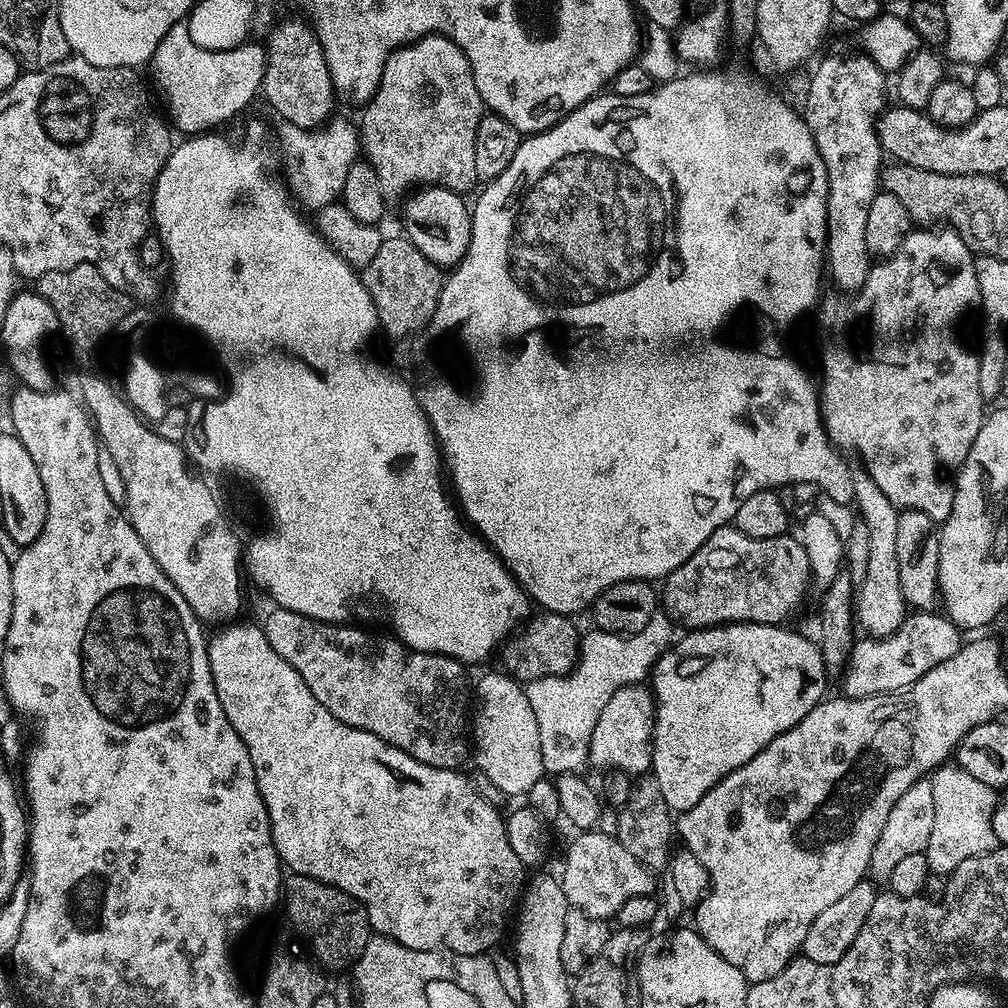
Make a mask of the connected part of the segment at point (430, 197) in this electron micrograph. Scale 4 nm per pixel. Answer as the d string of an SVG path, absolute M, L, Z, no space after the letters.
M424 186L413 191L403 201L403 231L407 239L414 246L418 246L418 250L422 250L422 254L431 264L438 265L441 270L451 270L462 262L472 237L472 214L469 205L464 205L463 198L450 189L448 186Z

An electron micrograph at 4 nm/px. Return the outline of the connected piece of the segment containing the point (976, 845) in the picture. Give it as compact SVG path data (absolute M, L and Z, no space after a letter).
M941 766L930 776L934 786L934 831L930 834L930 842L926 849L929 869L933 873L944 872L943 874L950 874L958 866L962 866L966 858L991 852L998 844L992 825L992 815L998 803L997 789L986 786L986 782L978 782L978 778L973 778L958 766L948 767Z

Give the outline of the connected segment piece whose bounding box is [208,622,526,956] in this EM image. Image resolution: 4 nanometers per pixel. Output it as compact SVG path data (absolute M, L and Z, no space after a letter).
M232 622L221 627L216 637L211 637L208 646L208 661L210 674L214 678L214 690L218 694L218 702L222 702L222 710L234 726L238 738L246 746L250 754L250 762L254 766L254 778L258 790L264 799L268 817L272 823L272 842L276 846L280 859L285 865L292 867L291 871L298 876L309 876L318 882L326 882L346 894L350 894L358 903L363 904L368 911L368 921L372 924L373 933L387 936L389 940L397 940L402 946L419 952L443 951L458 956L479 956L487 953L500 940L504 927L509 927L508 911L517 907L525 887L525 864L519 860L510 846L507 837L507 826L501 809L490 806L486 798L476 792L475 783L463 776L463 771L450 768L435 768L426 766L410 754L398 750L382 738L370 734L366 730L358 730L354 726L346 726L346 722L338 722L314 694L310 694L310 686L302 682L298 670L270 646L263 627L256 624L240 624Z

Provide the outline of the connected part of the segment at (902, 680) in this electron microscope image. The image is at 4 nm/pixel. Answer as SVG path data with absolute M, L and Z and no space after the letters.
M936 610L913 611L904 617L901 626L889 636L857 639L852 645L852 657L842 677L843 695L852 698L883 696L885 692L900 692L909 688L922 674L926 674L938 662L954 658L962 646L961 629L947 615Z

